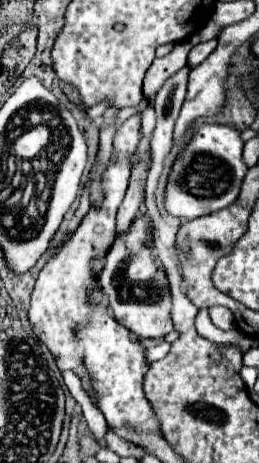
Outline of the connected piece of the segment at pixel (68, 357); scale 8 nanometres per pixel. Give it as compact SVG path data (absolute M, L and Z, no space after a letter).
M139 114L131 116L127 122L123 122L115 134L115 150L117 150L117 162L113 162L105 176L103 176L103 188L105 188L105 202L99 210L89 210L89 214L83 218L83 222L79 224L79 228L69 234L69 240L65 246L61 246L45 264L45 268L41 270L33 296L31 296L31 308L29 308L29 320L33 326L35 336L47 344L47 348L53 352L53 356L57 358L57 366L59 370L73 370L75 374L79 372L87 372L93 376L95 380L95 390L99 392L99 408L105 414L109 424L129 424L135 426L139 430L153 430L159 432L159 424L155 424L155 412L151 412L151 404L147 404L147 398L143 396L143 376L149 368L149 364L145 362L145 348L139 342L131 340L131 332L127 332L127 328L119 326L119 322L109 314L107 304L105 304L105 296L101 290L91 292L93 286L93 274L91 274L91 260L105 258L105 252L113 246L111 240L115 240L115 212L119 208L119 204L123 202L125 190L127 190L127 182L129 182L129 164L127 164L127 156L135 152L137 144L139 144L139 124L141 118Z

